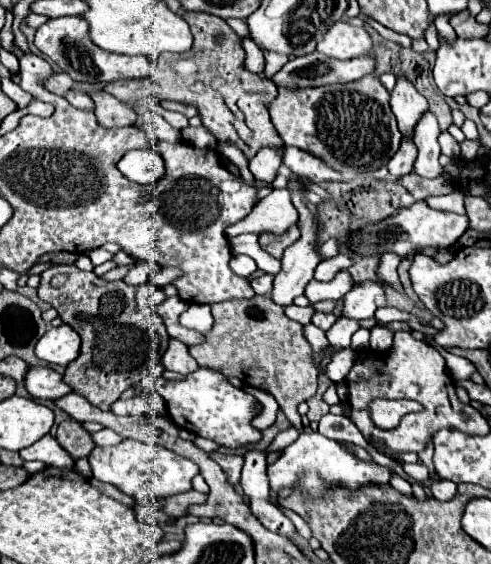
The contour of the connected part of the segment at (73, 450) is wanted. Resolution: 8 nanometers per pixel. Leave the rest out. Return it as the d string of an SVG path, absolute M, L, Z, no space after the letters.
M66 420L58 426L58 434L56 440L60 442L60 446L72 456L72 460L78 458L86 458L92 450L94 450L94 440L92 434L86 432L82 428L82 424L70 424L72 420Z

